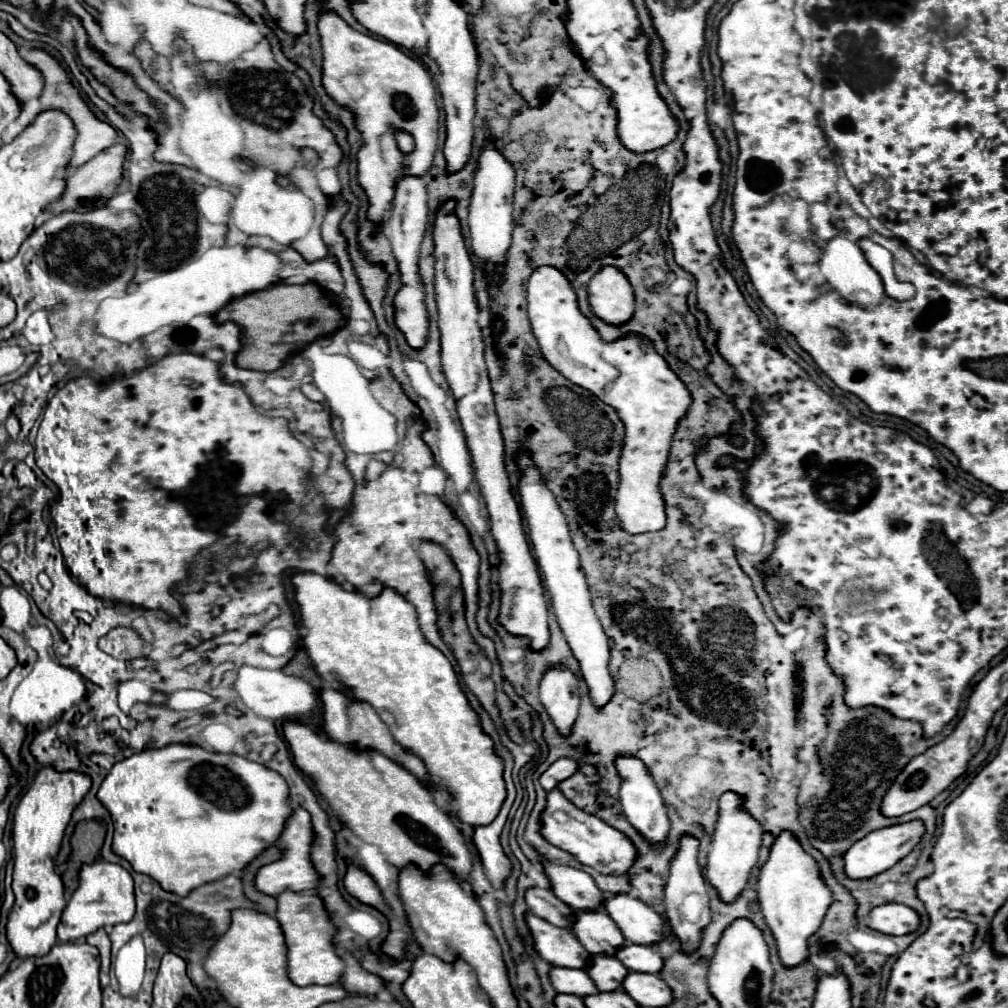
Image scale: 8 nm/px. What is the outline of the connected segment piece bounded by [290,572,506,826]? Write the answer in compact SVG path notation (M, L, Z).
M296 572L290 582L294 586L294 600L300 606L300 626L306 628L302 642L322 682L348 692L354 700L368 700L390 728L394 740L420 756L428 772L440 778L440 784L460 806L462 822L470 826L490 824L506 798L502 760L494 754L490 736L482 734L478 714L460 690L452 664L438 648L424 640L414 606L394 588L384 586L378 596L368 598L364 592L350 592L316 572Z

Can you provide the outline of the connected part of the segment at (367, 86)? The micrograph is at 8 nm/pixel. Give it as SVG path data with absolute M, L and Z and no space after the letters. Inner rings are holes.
M334 12L322 14L318 22L318 30L322 36L322 86L326 94L336 100L340 106L348 108L356 116L356 128L362 134L362 148L358 150L358 184L364 188L368 198L368 210L366 218L374 226L382 226L386 212L392 208L396 184L406 176L424 176L432 168L436 144L438 144L438 106L436 106L436 90L432 84L430 74L426 68L414 60L412 56L404 54L398 46L372 38L368 34L362 34L358 30L352 30L342 18L338 18ZM402 130L408 132L414 138L414 150L404 154L394 134Z

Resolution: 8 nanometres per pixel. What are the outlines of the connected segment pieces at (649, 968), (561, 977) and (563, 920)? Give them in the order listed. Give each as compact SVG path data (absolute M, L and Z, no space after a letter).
M622 944L616 948L614 956L626 966L632 968L636 972L660 972L660 964L664 964L664 960L660 960L660 954L646 944Z
M552 966L550 982L556 992L566 992L574 996L588 996L588 992L598 992L598 988L592 984L592 980L588 980L588 974L584 970Z
M528 888L524 894L524 900L528 904L528 910L540 916L542 920L548 920L550 924L560 928L568 926L568 912L572 912L572 908L568 908L566 904L560 904L560 900L556 900L556 896L552 896L550 890Z

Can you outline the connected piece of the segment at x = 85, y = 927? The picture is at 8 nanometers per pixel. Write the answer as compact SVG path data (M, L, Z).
M98 858L92 864L84 864L78 872L78 888L74 890L72 898L68 900L62 912L62 920L58 924L58 940L78 942L84 940L88 934L94 934L98 928L128 922L132 920L134 908L136 904L134 904L132 876L122 866Z

